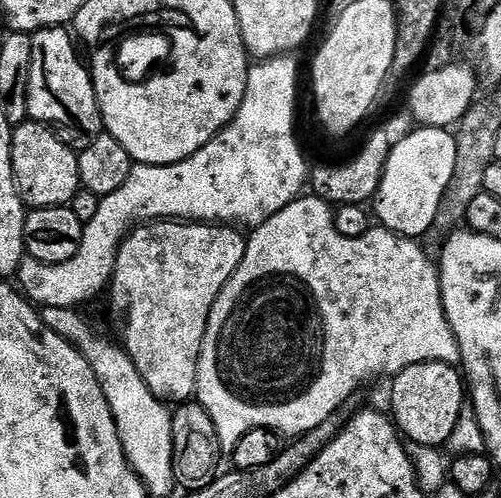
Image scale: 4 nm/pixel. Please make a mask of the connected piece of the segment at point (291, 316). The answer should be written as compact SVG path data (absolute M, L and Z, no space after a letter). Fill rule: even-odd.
M305 194L300 198L297 198L291 204L287 206L287 208L281 209L279 212L275 214L273 217L269 217L263 224L254 227L250 231L250 235L246 237L246 244L244 250L243 260L239 262L238 268L236 268L235 272L232 273L231 279L220 289L219 296L215 298L214 304L211 306L211 313L208 316L207 322L207 330L204 333L203 338L203 347L200 349L199 356L199 368L197 369L197 392L195 395L196 401L200 402L203 409L209 413L211 416L211 420L215 424L215 428L217 429L217 435L219 436L219 440L221 441L222 447L225 448L233 448L236 447L237 443L240 442L241 437L244 434L250 434L253 430L268 430L270 432L276 432L278 430L281 434L297 434L293 436L304 436L307 431L311 429L311 424L309 422L315 422L313 418L313 408L305 408L305 404L299 400L297 404L293 404L297 398L301 398L301 394L305 394L305 392L311 392L311 388L315 388L317 386L317 382L319 382L319 378L323 376L323 347L329 343L329 362L331 362L331 358L358 358L359 362L359 370L362 375L370 374L371 377L377 378L381 373L386 370L389 373L389 376L396 376L401 373L402 370L408 368L408 366L414 366L415 364L419 364L420 362L448 362L450 364L457 364L461 361L461 353L459 352L459 344L455 340L455 336L453 335L453 329L451 328L451 324L447 320L447 316L445 315L445 309L443 308L443 300L441 299L441 275L439 273L438 267L435 265L434 259L433 262L428 258L427 255L424 254L423 251L417 247L418 243L414 241L412 238L404 237L400 234L393 234L390 230L386 230L384 228L370 228L364 236L361 238L350 238L348 241L339 236L338 230L335 228L334 224L334 216L336 211L332 206L332 203L324 201L320 197L314 194ZM365 282L369 282L369 291L366 292L364 290Z

